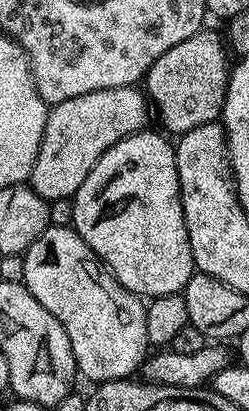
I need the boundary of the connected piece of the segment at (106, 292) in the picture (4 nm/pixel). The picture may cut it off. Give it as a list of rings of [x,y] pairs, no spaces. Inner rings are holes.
[[[49,226],[45,232],[41,232],[37,240],[32,241],[32,245],[23,253],[24,260],[24,277],[22,283],[25,288],[30,290],[30,294],[34,294],[34,298],[38,298],[38,302],[42,302],[42,306],[46,306],[46,310],[50,310],[50,314],[54,314],[54,318],[58,318],[58,322],[62,322],[62,330],[66,330],[66,338],[70,338],[70,350],[74,354],[74,362],[76,363],[77,373],[81,377],[84,376],[88,380],[96,380],[95,382],[103,382],[105,380],[126,380],[129,379],[143,364],[145,356],[149,355],[150,345],[146,338],[146,304],[136,293],[126,290],[126,286],[122,286],[116,280],[115,276],[100,263],[99,258],[93,254],[91,246],[76,233],[75,228],[53,228]]]

